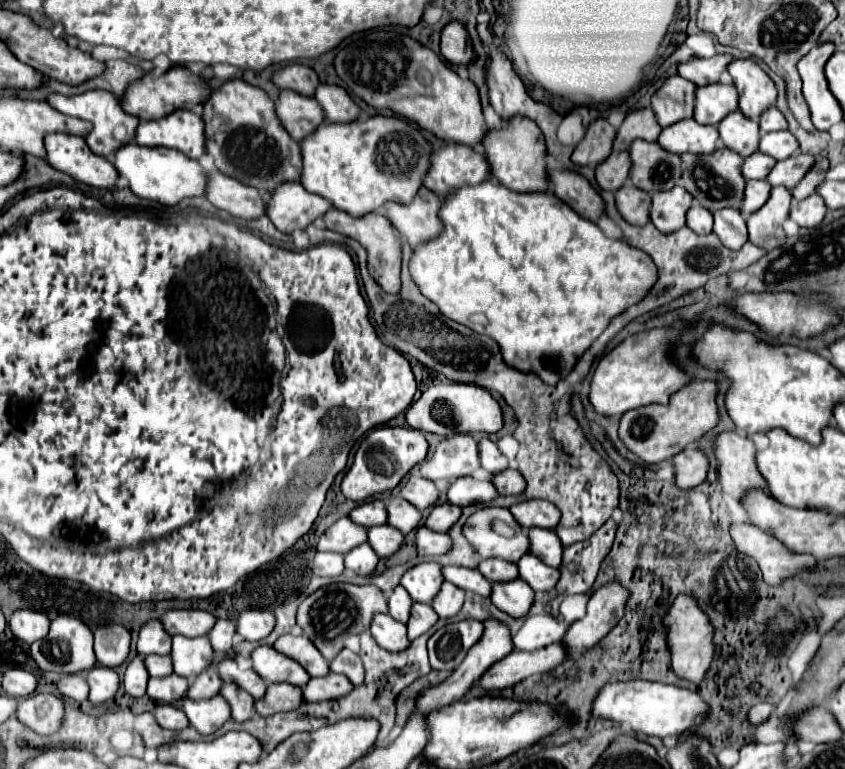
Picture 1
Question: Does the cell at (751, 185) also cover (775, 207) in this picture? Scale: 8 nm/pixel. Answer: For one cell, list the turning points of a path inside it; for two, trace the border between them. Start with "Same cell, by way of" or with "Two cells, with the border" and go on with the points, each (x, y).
Two cells, with the border (746, 218), (766, 204), (773, 187)

